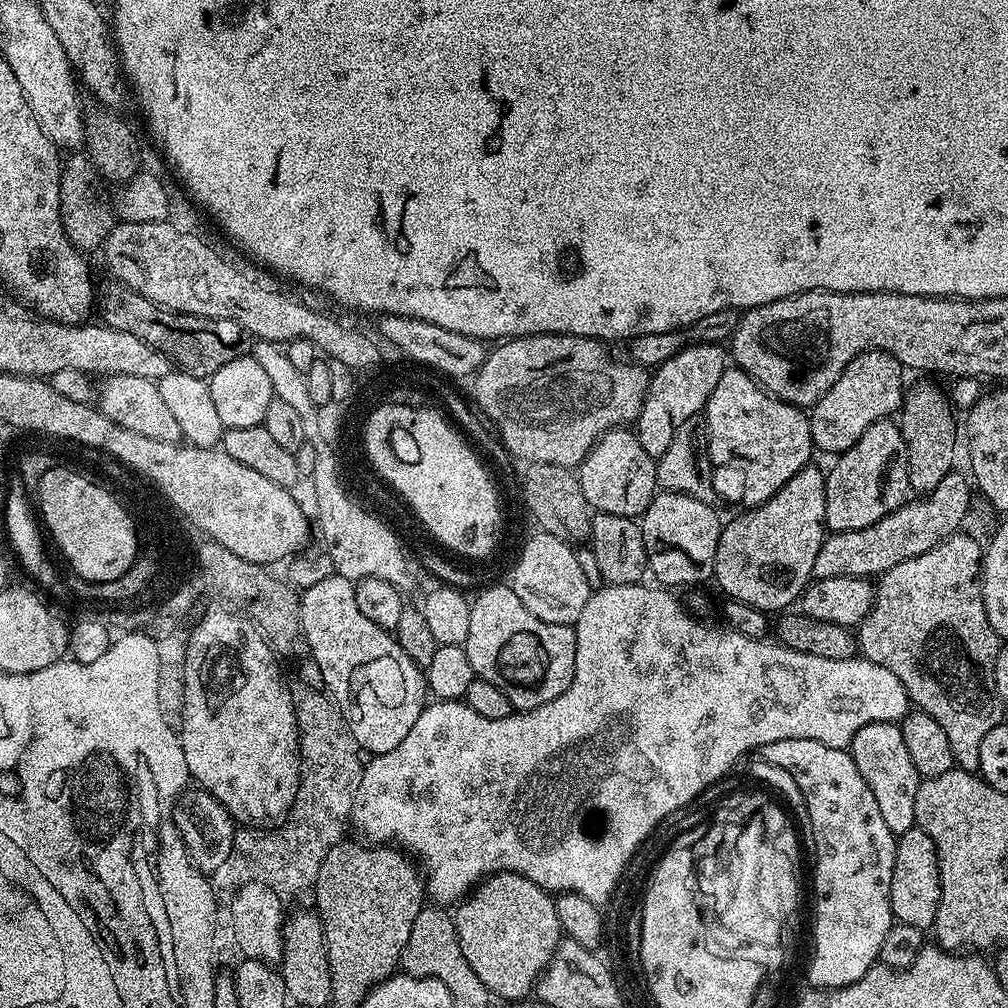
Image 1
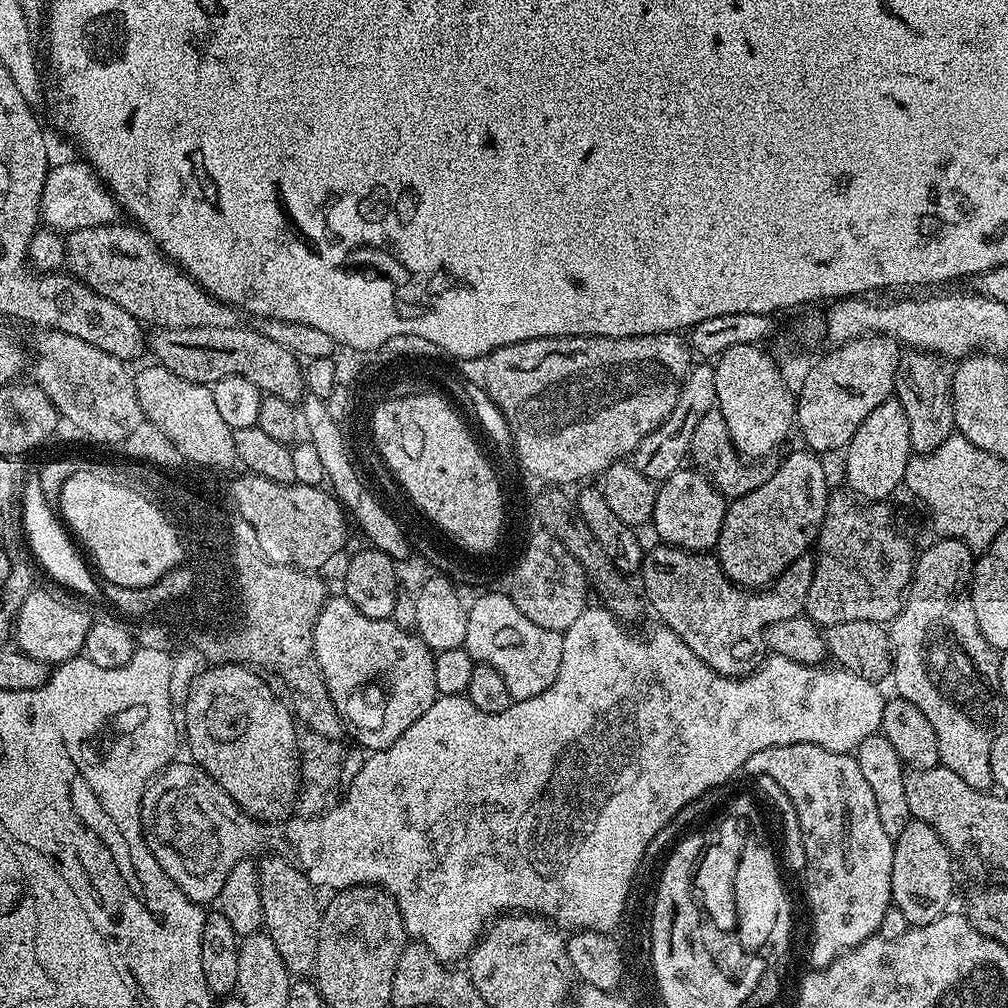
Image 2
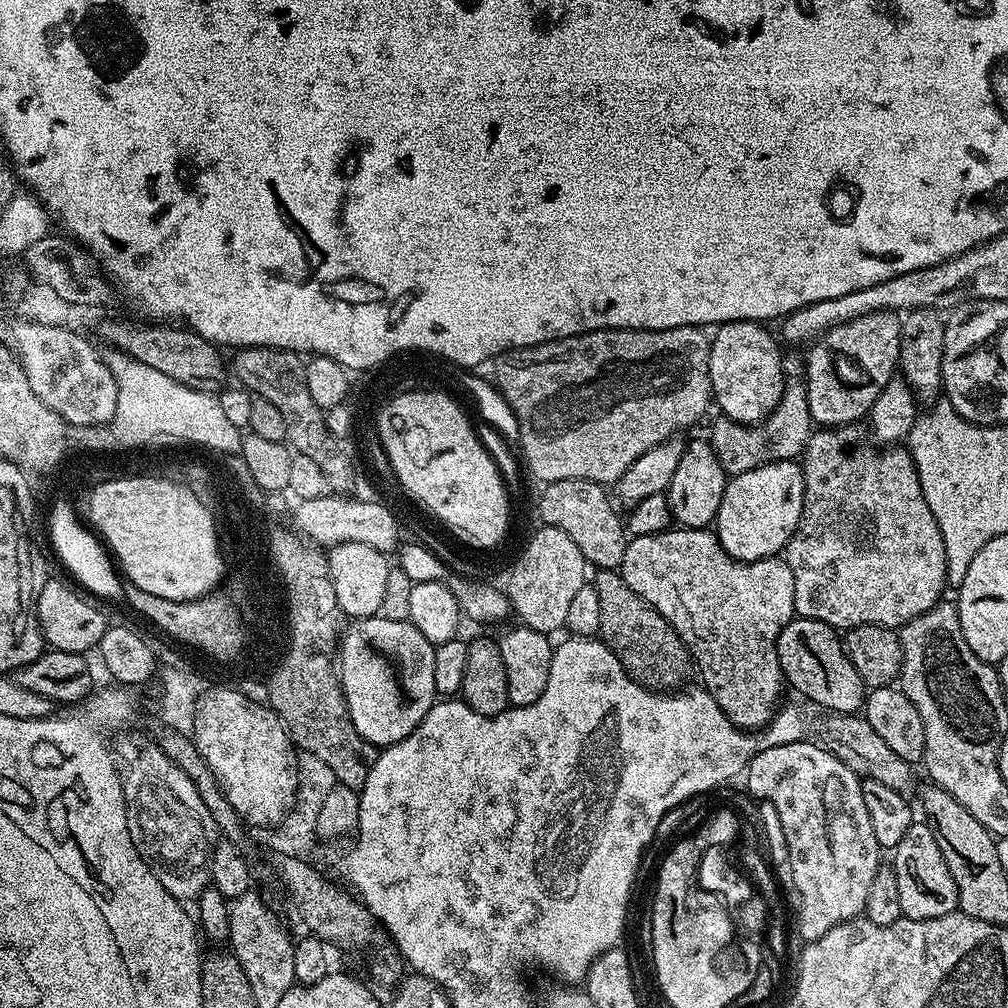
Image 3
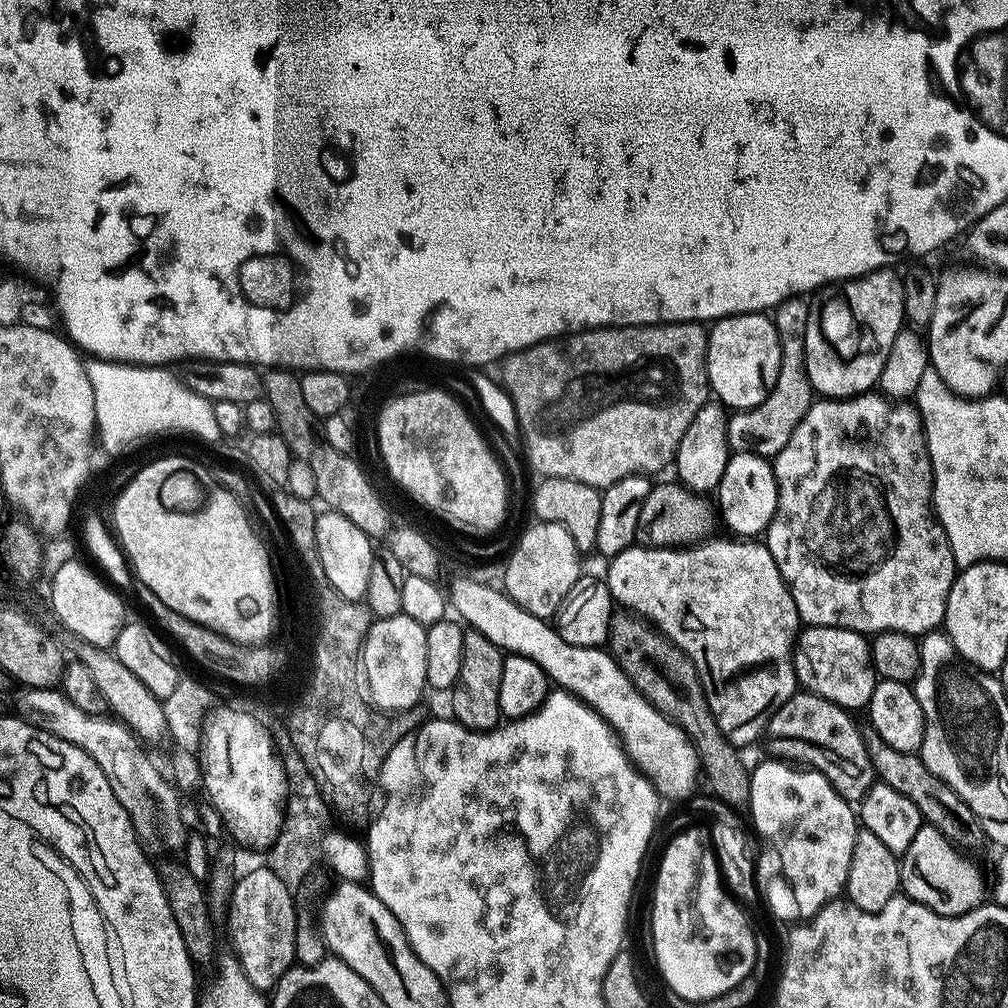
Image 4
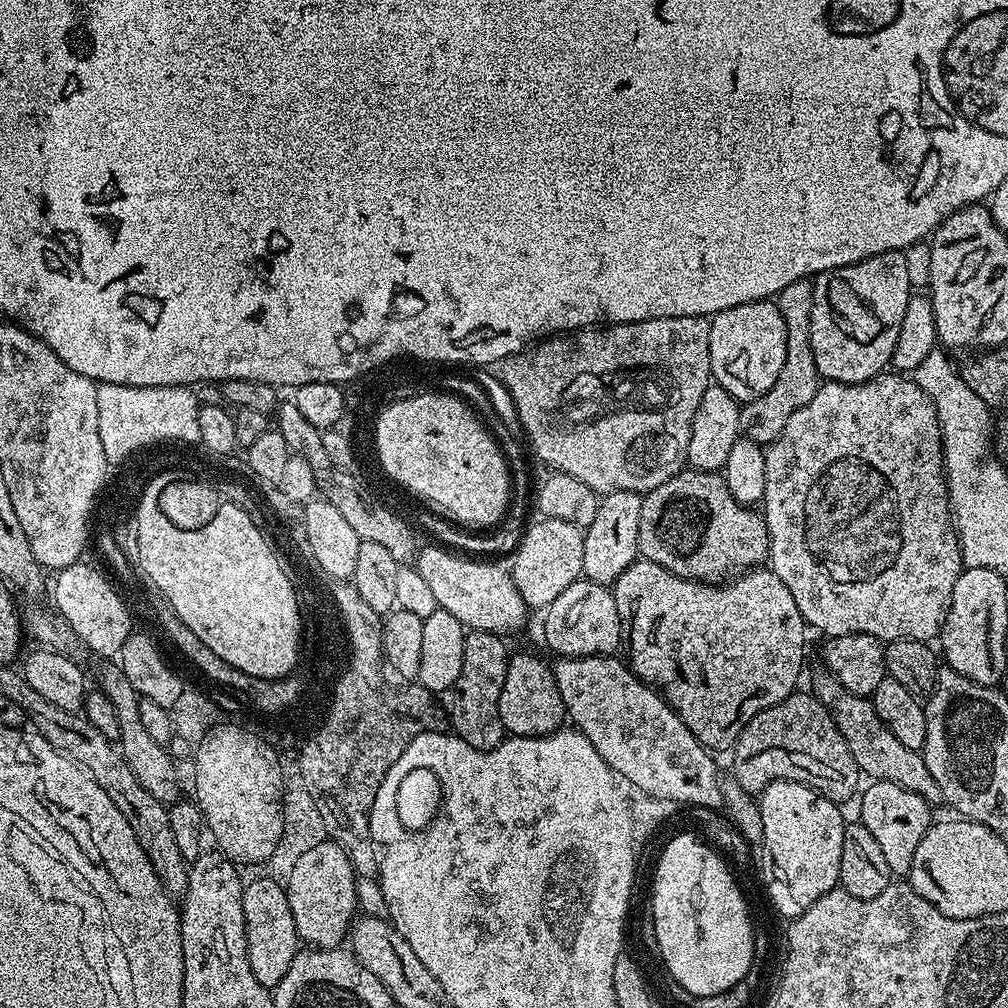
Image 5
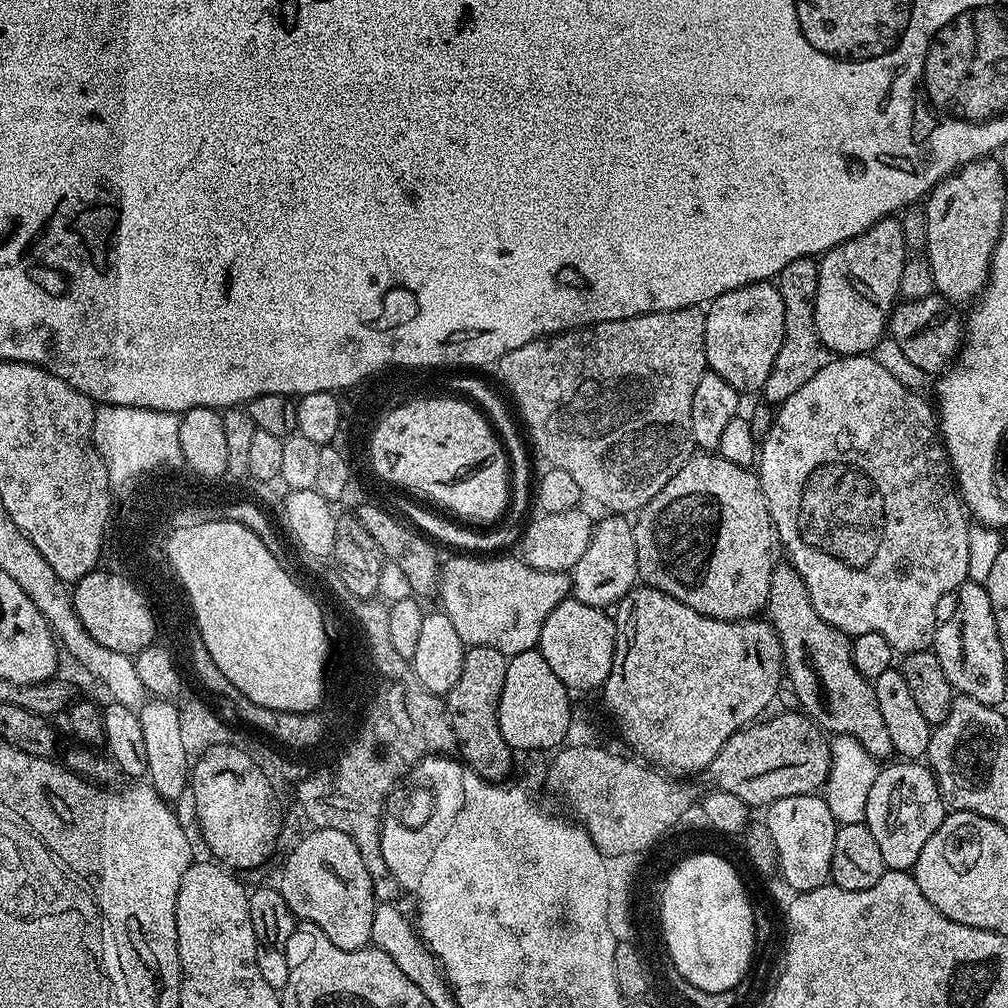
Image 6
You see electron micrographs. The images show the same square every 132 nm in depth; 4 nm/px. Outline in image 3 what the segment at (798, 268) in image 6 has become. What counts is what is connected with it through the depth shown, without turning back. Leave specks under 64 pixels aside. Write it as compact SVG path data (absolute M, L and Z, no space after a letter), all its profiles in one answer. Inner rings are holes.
M785 390L778 406L767 420L759 424L737 424L727 418L719 418L712 424L710 443L722 462L729 477L754 470L763 464L773 464L779 460L796 460L803 457L808 441L812 439L814 425L808 409L807 391Z

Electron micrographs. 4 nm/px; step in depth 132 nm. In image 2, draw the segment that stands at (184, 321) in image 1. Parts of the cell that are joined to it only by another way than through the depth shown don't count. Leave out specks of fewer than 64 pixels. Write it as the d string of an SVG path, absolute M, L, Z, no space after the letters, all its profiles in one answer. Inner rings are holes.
M202 326L201 328L156 328L150 336L150 352L156 355L155 363L161 368L186 378L186 382L213 385L224 376L250 378L261 393L293 402L304 399L305 365L301 357L294 355L286 346L278 346L274 338L266 338L255 327L219 328Z

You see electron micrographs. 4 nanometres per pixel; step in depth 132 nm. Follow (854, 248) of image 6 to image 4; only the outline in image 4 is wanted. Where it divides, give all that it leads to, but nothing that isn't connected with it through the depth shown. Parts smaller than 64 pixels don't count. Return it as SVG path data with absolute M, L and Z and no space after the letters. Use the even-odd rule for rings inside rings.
M891 267L879 268L857 280L845 280L835 290L821 291L819 296L820 301L811 305L806 322L804 365L813 393L829 400L871 393L879 385L894 338L906 324L901 273Z

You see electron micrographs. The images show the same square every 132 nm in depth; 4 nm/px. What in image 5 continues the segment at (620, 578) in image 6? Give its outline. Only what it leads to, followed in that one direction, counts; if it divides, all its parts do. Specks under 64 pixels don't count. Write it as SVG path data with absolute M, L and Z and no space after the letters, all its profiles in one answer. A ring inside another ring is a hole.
M610 492L601 499L594 522L583 529L583 575L599 584L613 585L616 579L638 559L638 518L640 517L639 492Z

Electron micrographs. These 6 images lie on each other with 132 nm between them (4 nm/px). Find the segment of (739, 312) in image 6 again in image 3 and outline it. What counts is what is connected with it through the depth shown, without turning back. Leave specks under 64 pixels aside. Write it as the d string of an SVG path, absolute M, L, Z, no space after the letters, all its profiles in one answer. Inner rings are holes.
M733 320L730 324L719 325L715 329L716 336L714 332L710 340L710 382L714 404L724 411L721 413L727 419L737 424L759 424L767 420L786 390L784 360L780 357L781 341L764 328L767 327L763 323L754 320Z

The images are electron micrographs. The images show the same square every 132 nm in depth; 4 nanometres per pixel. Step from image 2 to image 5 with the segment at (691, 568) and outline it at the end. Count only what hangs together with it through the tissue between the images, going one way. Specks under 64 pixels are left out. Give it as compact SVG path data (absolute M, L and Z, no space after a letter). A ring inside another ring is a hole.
M638 558L616 579L611 585L612 597L618 606L618 618L620 619L620 635L623 643L628 644L628 656L632 672L643 680L645 684L652 685L657 690L662 690L662 695L672 709L680 715L682 722L698 738L703 748L717 750L716 748L731 749L736 740L742 734L742 730L751 722L759 712L782 702L793 692L797 691L800 680L800 671L804 668L804 632L806 625L798 605L794 603L794 597L790 590L782 583L782 578L774 574L767 567L753 568L751 572L745 572L743 576L737 576L727 582L705 584L703 580L687 580L662 566L658 566L649 560Z

